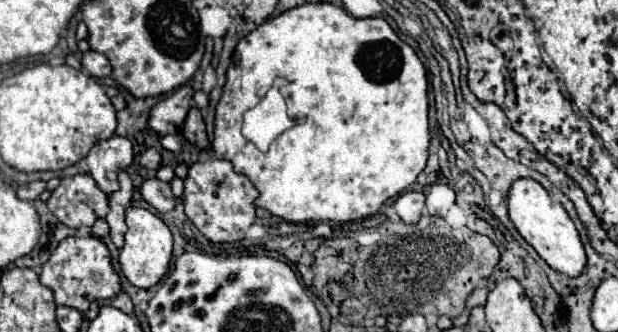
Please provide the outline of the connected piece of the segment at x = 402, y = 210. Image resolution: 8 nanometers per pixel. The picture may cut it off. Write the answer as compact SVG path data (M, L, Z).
M405 191L401 195L397 195L393 209L397 211L397 215L405 221L405 223L413 223L417 221L423 213L423 193L415 193L415 191Z

